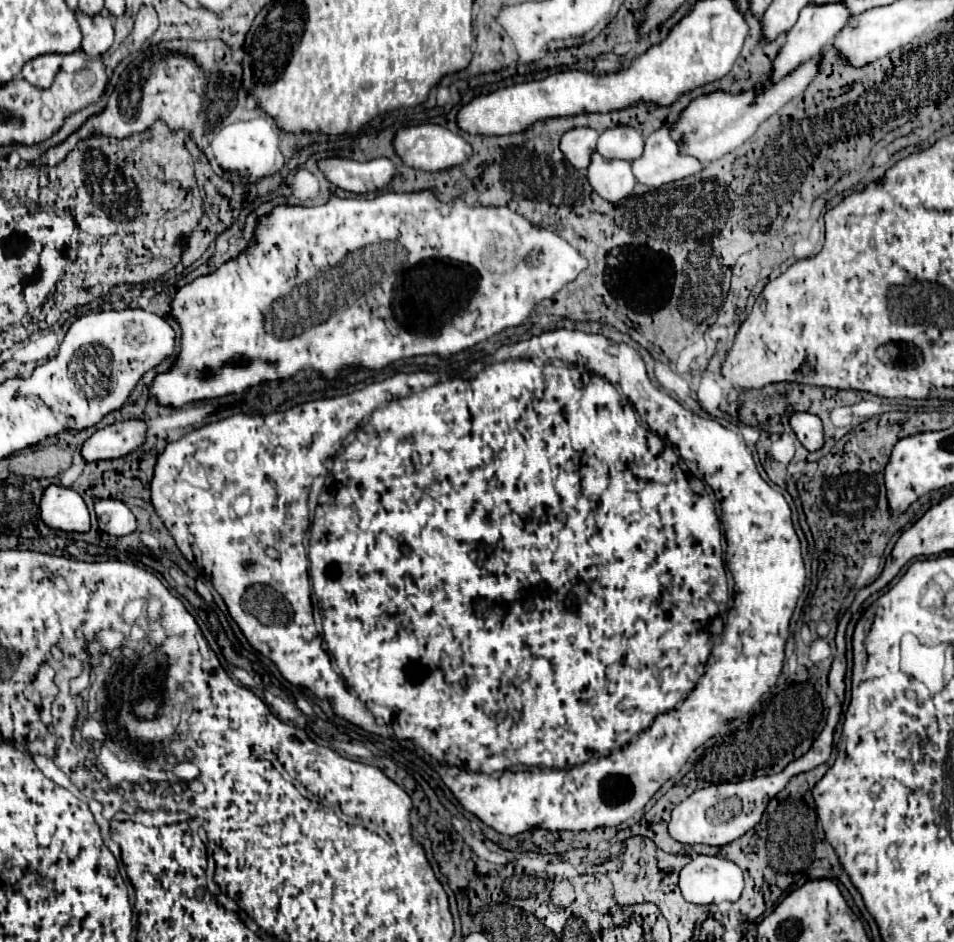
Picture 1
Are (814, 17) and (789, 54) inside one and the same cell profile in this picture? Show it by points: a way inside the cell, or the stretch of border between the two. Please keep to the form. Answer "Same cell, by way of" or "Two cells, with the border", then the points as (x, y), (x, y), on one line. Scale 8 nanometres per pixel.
Same cell, by way of (809, 33)

